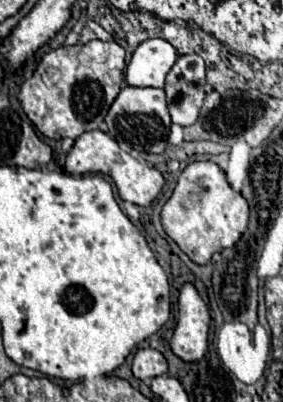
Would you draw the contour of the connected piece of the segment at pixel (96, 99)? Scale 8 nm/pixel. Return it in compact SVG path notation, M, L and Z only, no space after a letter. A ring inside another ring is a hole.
M90 40L88 44L60 46L46 52L32 76L20 86L18 100L34 126L52 140L78 138L84 132L98 130L116 100L126 68L126 52L120 44Z

